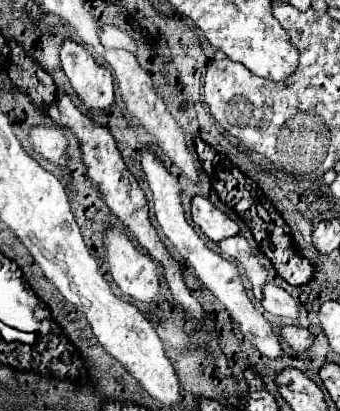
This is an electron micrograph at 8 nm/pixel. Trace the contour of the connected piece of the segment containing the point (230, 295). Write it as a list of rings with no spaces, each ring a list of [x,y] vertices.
[[[146,152],[142,156],[142,168],[144,168],[144,174],[148,178],[148,184],[150,184],[150,190],[154,194],[154,212],[156,212],[156,220],[162,228],[162,232],[166,234],[166,238],[176,246],[176,250],[182,254],[182,258],[194,268],[198,280],[204,284],[204,288],[208,288],[224,306],[226,310],[230,312],[232,320],[242,328],[242,330],[248,330],[246,332],[246,338],[248,340],[256,340],[256,348],[268,356],[268,358],[278,358],[282,354],[282,348],[280,348],[280,342],[278,342],[278,336],[274,334],[272,336],[272,324],[252,306],[252,302],[248,300],[246,296],[246,288],[242,284],[242,278],[236,270],[236,264],[222,258],[220,254],[212,252],[204,240],[196,234],[196,230],[186,222],[186,216],[184,216],[184,210],[182,210],[182,204],[180,204],[180,188],[178,188],[178,182],[176,178],[162,166],[160,160],[156,160],[150,152]]]

